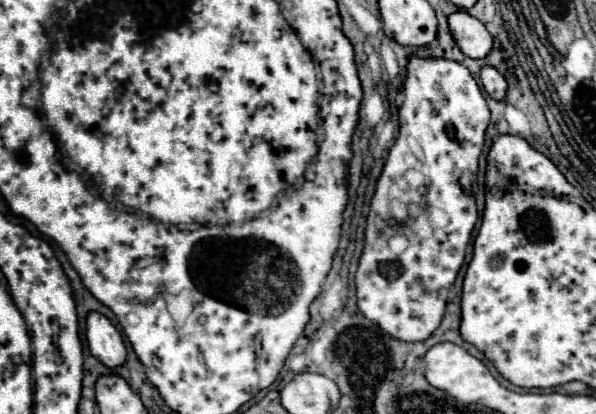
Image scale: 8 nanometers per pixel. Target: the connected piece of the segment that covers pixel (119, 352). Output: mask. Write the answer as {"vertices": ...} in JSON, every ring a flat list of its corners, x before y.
{"vertices":[[89,313,87,317,87,341,91,353,107,367,121,367,127,359,127,349,123,345,121,333,111,325,111,321,99,313]]}

